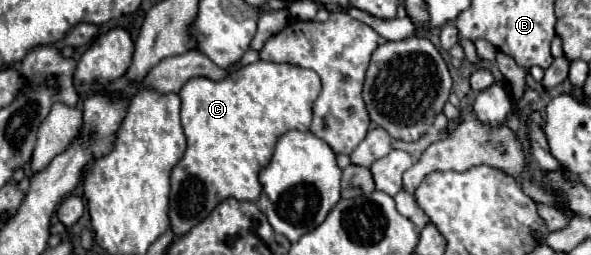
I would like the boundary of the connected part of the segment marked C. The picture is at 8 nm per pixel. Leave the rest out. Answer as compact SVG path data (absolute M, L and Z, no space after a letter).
M263 60L219 82L191 78L179 92L187 150L171 172L169 220L173 234L185 236L227 198L255 202L263 192L259 172L269 164L277 138L289 130L309 130L311 106L319 92L321 80L315 72Z

